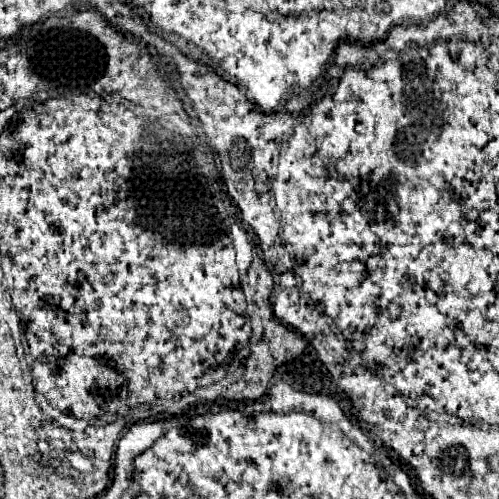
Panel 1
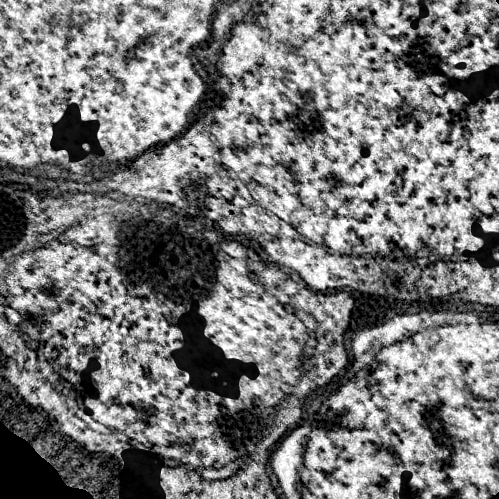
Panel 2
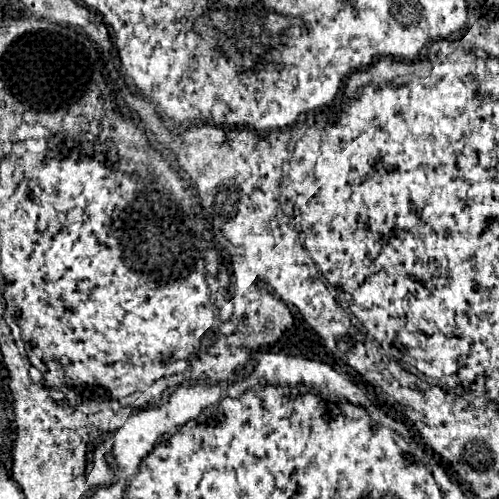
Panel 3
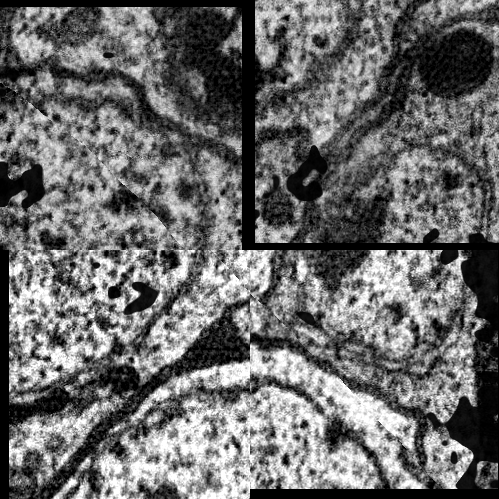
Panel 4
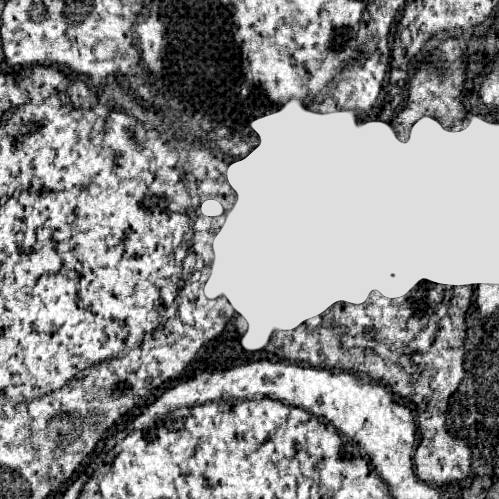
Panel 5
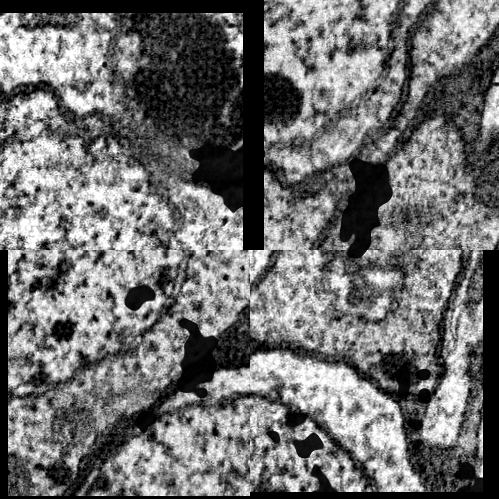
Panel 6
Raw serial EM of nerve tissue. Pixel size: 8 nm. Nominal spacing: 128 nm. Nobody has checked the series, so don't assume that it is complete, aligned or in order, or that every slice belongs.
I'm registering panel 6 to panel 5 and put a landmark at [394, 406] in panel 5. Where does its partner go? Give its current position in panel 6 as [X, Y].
[377, 399]

